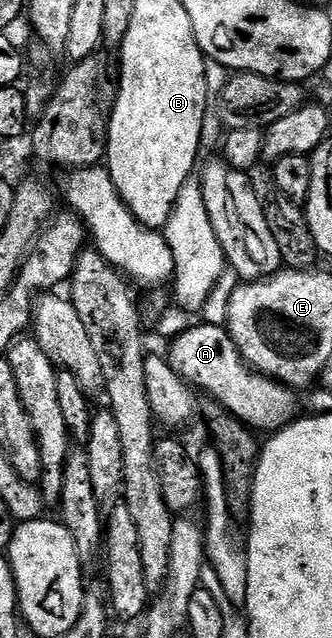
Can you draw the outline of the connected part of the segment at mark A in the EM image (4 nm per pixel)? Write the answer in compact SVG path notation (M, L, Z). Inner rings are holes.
M200 321L175 336L171 343L172 352L167 352L166 358L181 379L197 388L200 386L216 403L222 405L228 415L239 419L253 432L281 431L288 424L295 423L301 414L301 400L297 392L250 367L234 345L227 326Z

